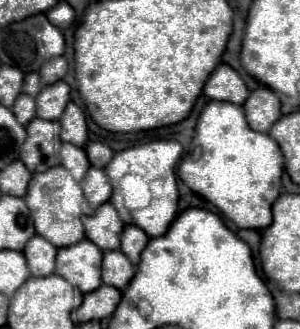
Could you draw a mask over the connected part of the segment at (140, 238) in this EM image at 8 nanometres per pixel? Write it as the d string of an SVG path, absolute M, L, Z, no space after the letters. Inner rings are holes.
M126 225L122 231L122 251L128 255L128 259L136 265L140 261L140 253L148 243L148 235L134 225Z

